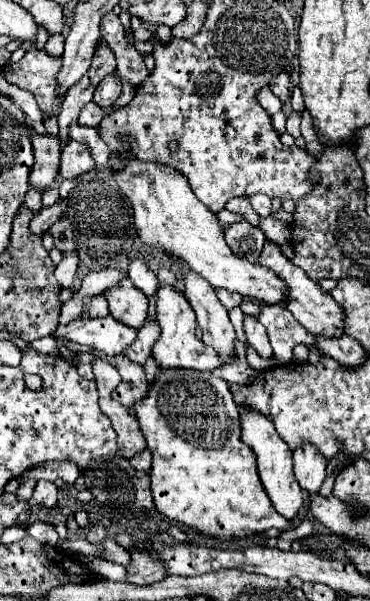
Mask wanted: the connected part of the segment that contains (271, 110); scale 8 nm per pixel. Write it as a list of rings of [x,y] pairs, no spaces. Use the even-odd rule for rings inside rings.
[[[263,87],[259,93],[257,93],[257,101],[261,103],[261,107],[269,113],[269,115],[275,115],[277,111],[283,109],[283,103],[279,97],[275,97],[267,87]]]

